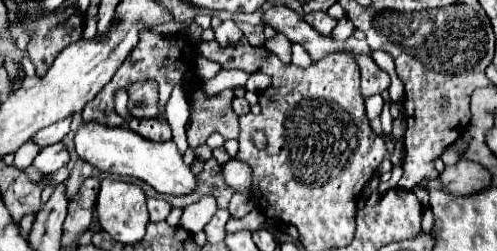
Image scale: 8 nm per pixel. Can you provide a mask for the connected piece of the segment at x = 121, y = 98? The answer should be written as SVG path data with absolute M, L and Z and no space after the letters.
M116 90L116 100L114 100L114 106L116 106L116 112L122 116L122 118L130 118L128 114L128 108L126 108L126 102L128 102L128 94L122 92L122 90Z

